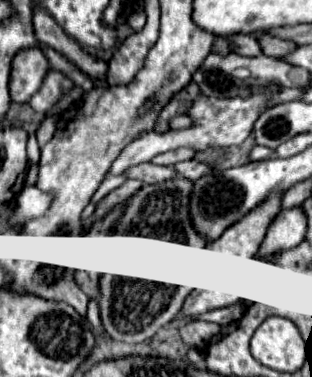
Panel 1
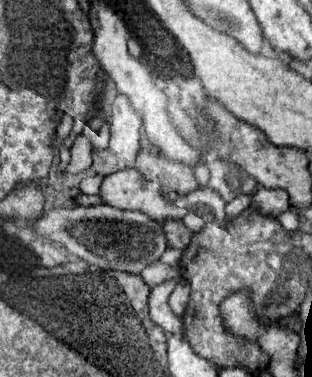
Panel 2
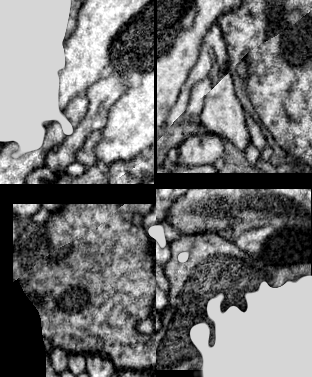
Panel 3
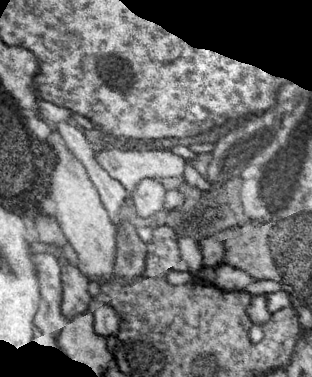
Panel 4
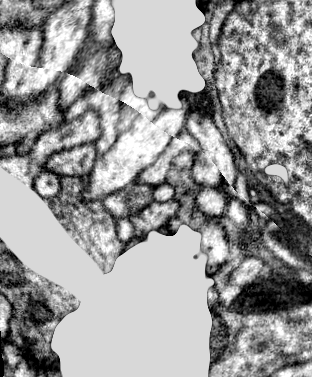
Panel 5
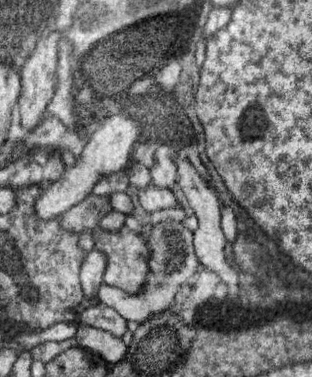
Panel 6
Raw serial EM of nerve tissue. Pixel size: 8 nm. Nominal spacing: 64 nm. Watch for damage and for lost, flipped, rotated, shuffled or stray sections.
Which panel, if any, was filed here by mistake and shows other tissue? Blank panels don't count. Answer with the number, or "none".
1

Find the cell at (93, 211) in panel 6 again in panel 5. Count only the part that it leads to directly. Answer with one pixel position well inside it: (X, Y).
(126, 201)

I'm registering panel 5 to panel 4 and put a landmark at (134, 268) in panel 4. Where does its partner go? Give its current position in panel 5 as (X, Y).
(128, 203)

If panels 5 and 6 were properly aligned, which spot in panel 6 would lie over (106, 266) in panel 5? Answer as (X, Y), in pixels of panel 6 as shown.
(70, 276)

